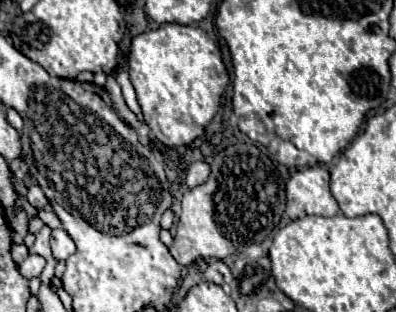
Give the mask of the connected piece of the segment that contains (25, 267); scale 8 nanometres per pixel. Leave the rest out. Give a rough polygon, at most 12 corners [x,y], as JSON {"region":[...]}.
{"region":[[37,254],[29,256],[19,264],[27,280],[37,278],[45,266],[45,258]]}

